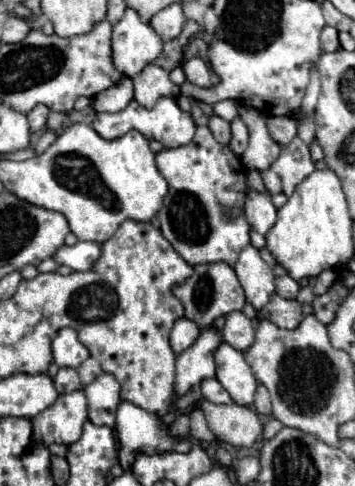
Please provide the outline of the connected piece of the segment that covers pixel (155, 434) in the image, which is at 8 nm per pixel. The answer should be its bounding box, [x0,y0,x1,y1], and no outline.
[117,402,197,470]

